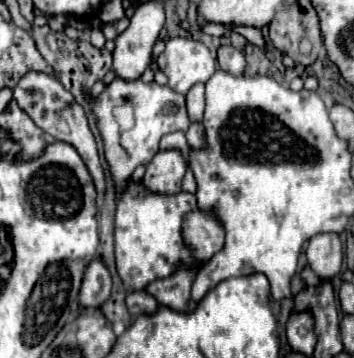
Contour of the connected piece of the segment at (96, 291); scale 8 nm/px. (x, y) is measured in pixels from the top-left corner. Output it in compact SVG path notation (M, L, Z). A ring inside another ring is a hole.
M94 259L88 265L88 271L84 273L82 279L80 305L84 309L98 309L102 303L110 299L110 289L112 289L112 279L108 269L100 259Z

